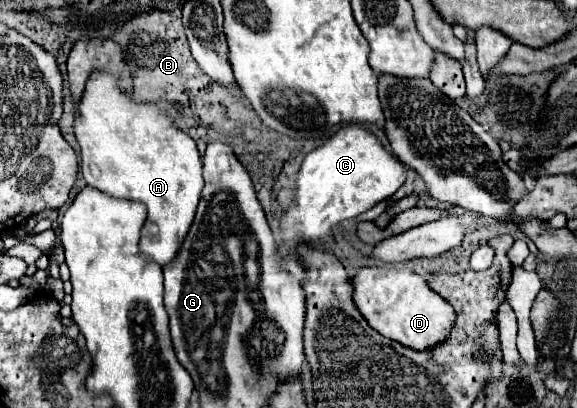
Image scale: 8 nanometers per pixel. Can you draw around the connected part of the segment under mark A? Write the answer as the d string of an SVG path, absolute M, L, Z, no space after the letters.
M93 76L93 80L89 80L85 86L85 96L81 96L81 104L77 106L73 130L81 146L81 172L87 186L113 198L127 198L145 204L147 222L141 229L139 252L161 268L171 264L193 224L203 188L201 156L193 138L181 132L163 112L157 112L155 104L137 104L133 98L125 96L121 88L117 88L117 80L113 80L113 76Z

